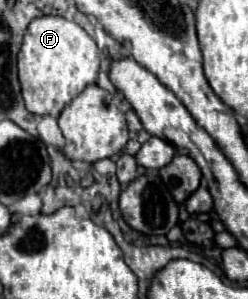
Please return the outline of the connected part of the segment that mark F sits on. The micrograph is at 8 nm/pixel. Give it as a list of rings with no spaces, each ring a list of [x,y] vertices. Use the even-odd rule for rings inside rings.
[[[42,16],[30,22],[18,54],[18,78],[26,110],[58,118],[62,108],[88,84],[96,82],[100,68],[96,42],[76,24],[60,16]]]

